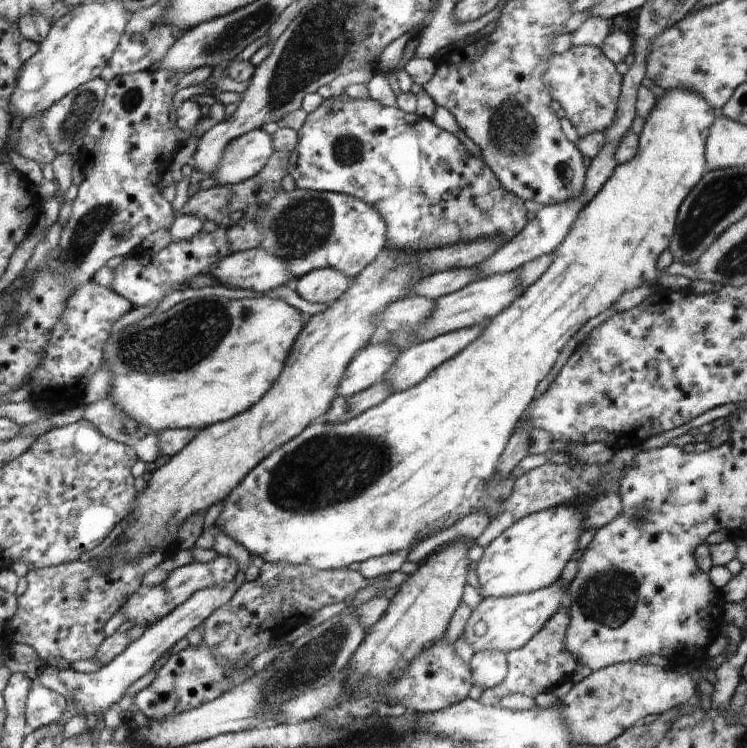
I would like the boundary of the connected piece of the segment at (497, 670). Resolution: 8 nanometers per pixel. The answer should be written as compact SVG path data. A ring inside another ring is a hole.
M498 650L475 652L468 663L473 684L485 688L484 690L498 686L506 678L507 662L506 654Z

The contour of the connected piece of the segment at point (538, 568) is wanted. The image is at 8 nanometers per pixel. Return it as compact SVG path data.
M574 504L529 514L515 522L498 538L487 542L476 565L482 598L500 598L534 592L552 586L572 554L576 552L582 530L582 512Z

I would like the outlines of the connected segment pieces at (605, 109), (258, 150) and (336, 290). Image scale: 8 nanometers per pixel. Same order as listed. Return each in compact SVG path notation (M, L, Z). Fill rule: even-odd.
M590 45L572 46L563 53L552 54L542 70L542 80L550 96L560 102L565 117L574 126L579 138L590 132L604 133L612 124L618 110L622 78L615 64L602 54L600 47Z
M255 129L240 138L233 139L226 148L221 157L217 170L210 176L218 180L220 185L234 185L249 180L252 176L262 171L262 168L268 163L268 158L275 152L273 146L273 136L266 132Z
M321 268L304 274L293 284L296 292L309 303L338 300L349 287L350 279L334 268Z

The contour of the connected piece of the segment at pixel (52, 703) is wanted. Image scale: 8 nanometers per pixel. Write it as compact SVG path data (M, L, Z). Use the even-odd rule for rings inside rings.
M39 678L32 681L26 702L28 731L56 723L62 712L68 708L64 696L45 688Z

